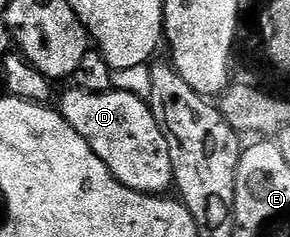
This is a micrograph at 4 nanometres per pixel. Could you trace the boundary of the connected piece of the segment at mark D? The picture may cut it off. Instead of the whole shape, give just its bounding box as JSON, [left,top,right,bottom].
[58,87,173,195]

